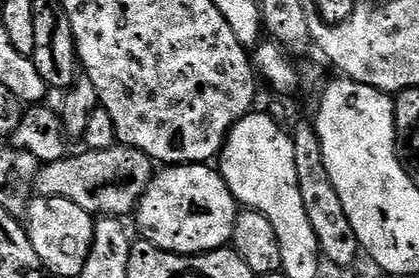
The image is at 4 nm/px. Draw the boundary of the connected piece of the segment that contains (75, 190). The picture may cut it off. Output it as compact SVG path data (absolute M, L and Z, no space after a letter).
M122 143L101 151L87 149L82 152L76 157L68 155L60 161L40 164L39 172L35 174L34 192L40 197L69 199L86 213L99 217L123 219L126 213L127 216L134 214L153 176L151 158Z

